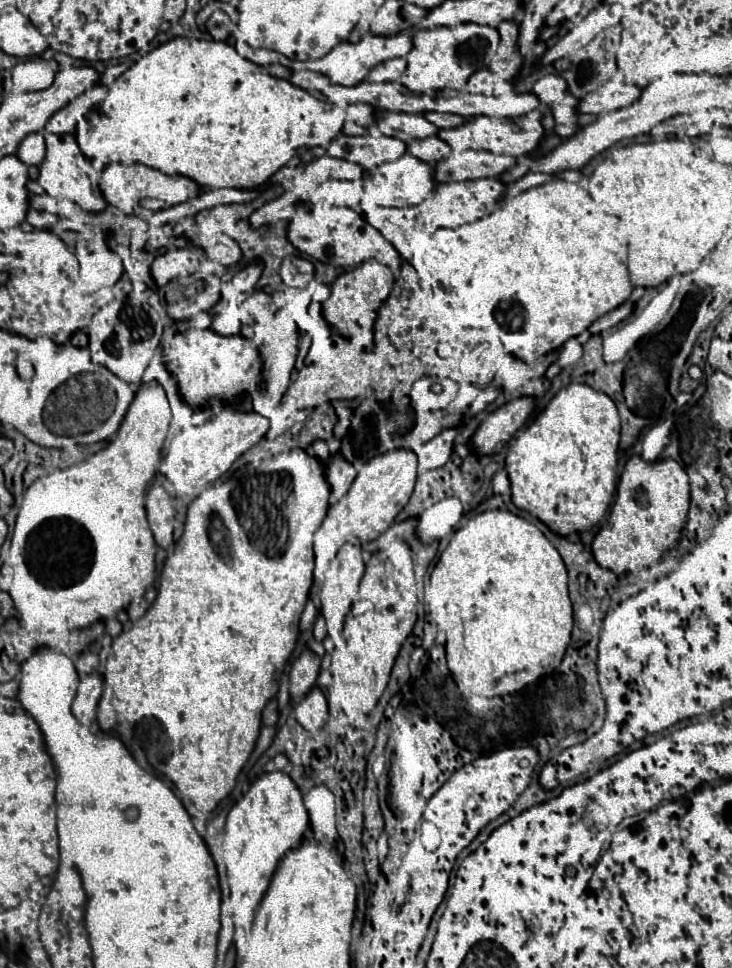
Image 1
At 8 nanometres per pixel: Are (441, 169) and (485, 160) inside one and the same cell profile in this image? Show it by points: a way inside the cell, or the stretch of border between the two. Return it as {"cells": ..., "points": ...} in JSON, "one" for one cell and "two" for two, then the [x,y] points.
{"cells":"one","points":[[455,163]]}

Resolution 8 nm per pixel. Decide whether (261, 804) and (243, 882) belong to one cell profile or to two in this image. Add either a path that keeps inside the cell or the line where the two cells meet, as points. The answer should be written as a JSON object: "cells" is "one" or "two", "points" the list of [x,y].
{"cells":"one","points":[[258,829]]}

